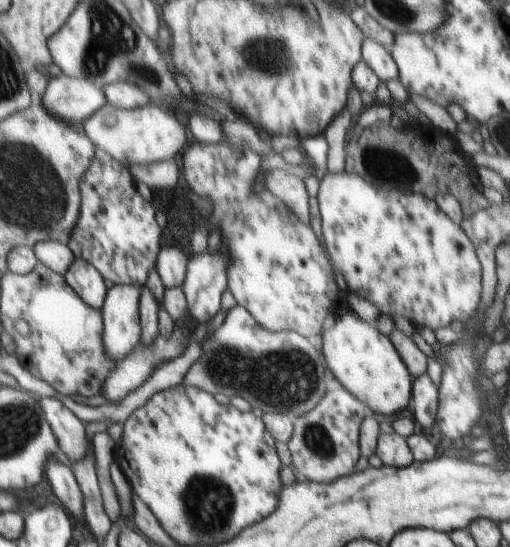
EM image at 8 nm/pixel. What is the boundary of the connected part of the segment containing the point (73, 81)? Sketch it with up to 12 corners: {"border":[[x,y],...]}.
{"border":[[61,74],[41,101],[86,124],[106,104],[97,80]]}

